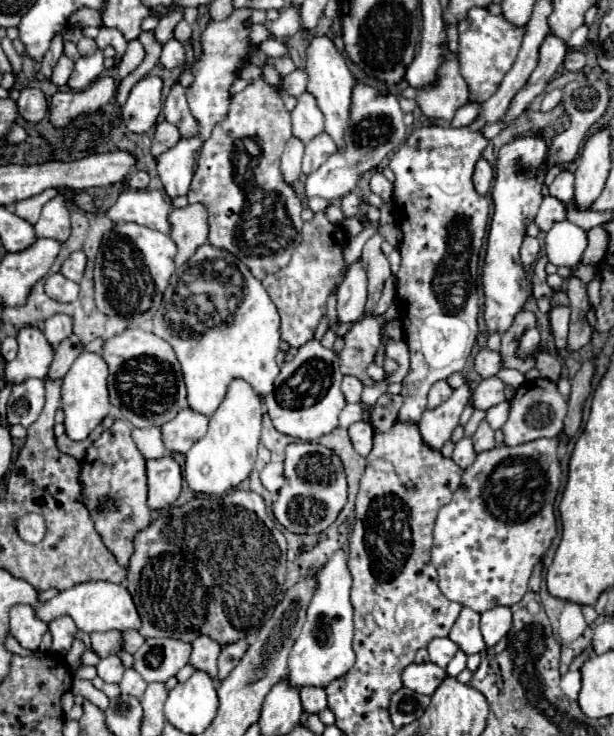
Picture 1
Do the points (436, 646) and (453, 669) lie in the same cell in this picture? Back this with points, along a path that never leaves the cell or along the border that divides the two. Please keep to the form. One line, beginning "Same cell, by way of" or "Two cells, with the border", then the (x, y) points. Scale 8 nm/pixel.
Two cells, with the border (446, 670), (448, 663), (450, 663), (450, 661), (454, 658), (454, 655), (459, 650)

